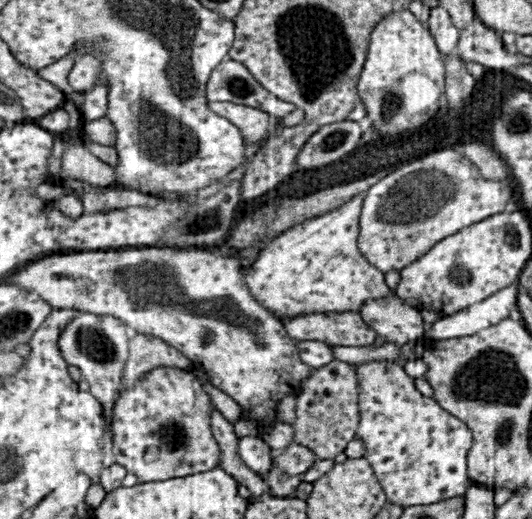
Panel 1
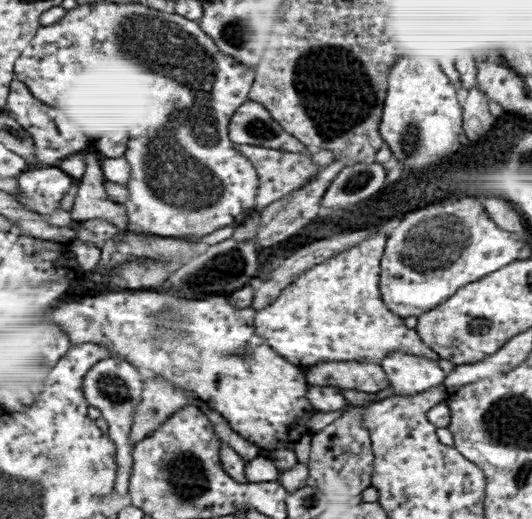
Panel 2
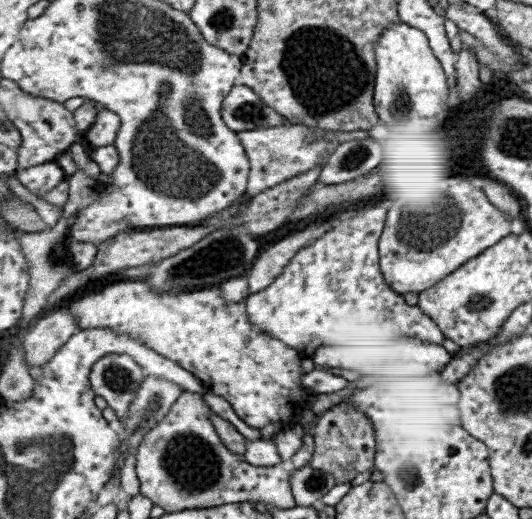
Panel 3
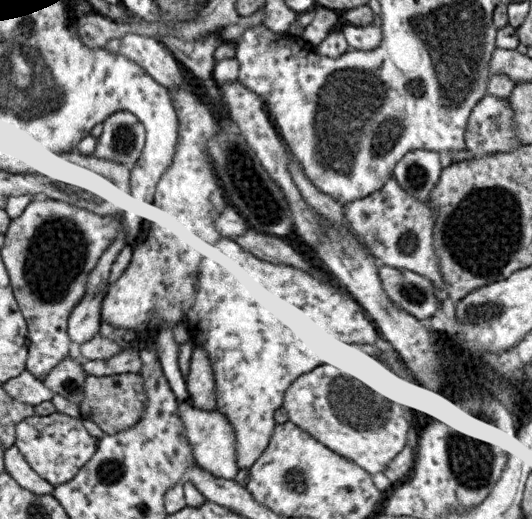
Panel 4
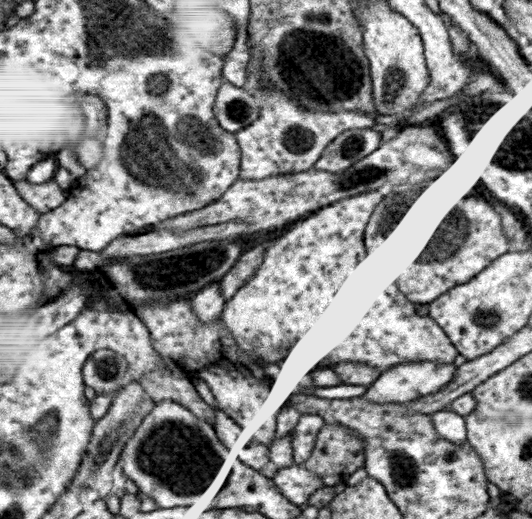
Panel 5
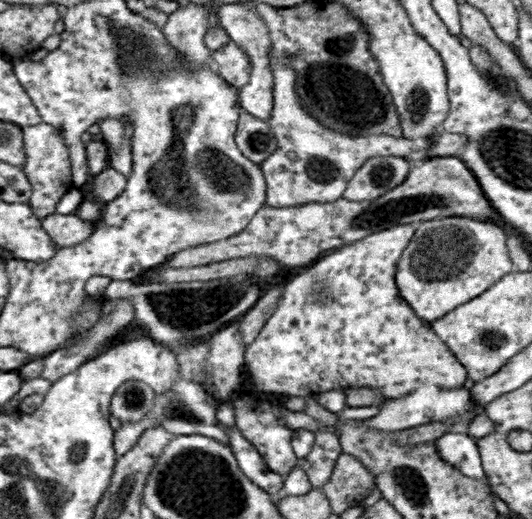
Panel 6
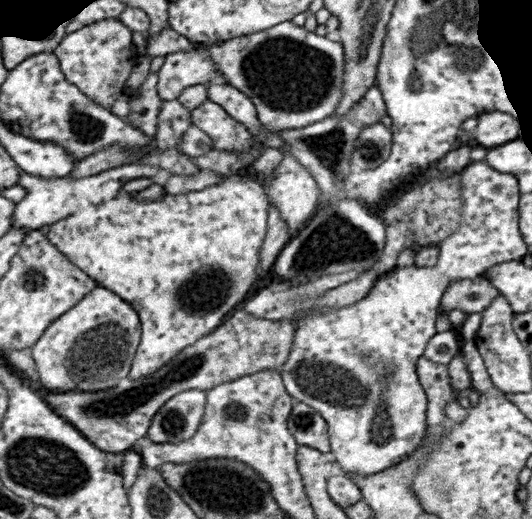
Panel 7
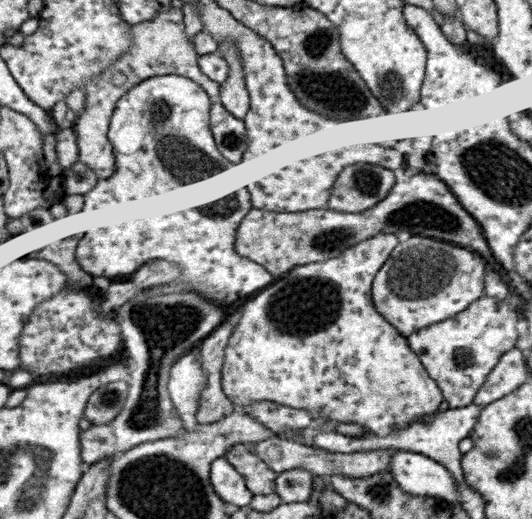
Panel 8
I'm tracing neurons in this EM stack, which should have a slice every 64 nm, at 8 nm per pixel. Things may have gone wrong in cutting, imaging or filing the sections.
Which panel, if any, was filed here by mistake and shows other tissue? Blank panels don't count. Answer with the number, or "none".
none

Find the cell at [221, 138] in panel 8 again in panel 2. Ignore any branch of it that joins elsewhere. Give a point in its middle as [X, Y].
[253, 125]

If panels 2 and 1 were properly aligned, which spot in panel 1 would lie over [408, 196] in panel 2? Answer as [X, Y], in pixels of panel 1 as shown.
[387, 152]

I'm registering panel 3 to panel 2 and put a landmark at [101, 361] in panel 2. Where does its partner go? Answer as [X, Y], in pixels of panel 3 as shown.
[105, 351]

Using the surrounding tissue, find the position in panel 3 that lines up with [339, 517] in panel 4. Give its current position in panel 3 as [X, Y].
[530, 281]

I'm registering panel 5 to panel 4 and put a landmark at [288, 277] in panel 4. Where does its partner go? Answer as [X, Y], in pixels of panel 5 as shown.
[285, 254]

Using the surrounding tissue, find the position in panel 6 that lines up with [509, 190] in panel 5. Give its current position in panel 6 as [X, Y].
[518, 208]

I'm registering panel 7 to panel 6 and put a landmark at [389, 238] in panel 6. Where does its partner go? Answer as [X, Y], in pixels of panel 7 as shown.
[152, 359]

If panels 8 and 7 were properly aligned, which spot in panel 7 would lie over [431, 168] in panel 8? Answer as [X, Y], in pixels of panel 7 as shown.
[116, 457]

